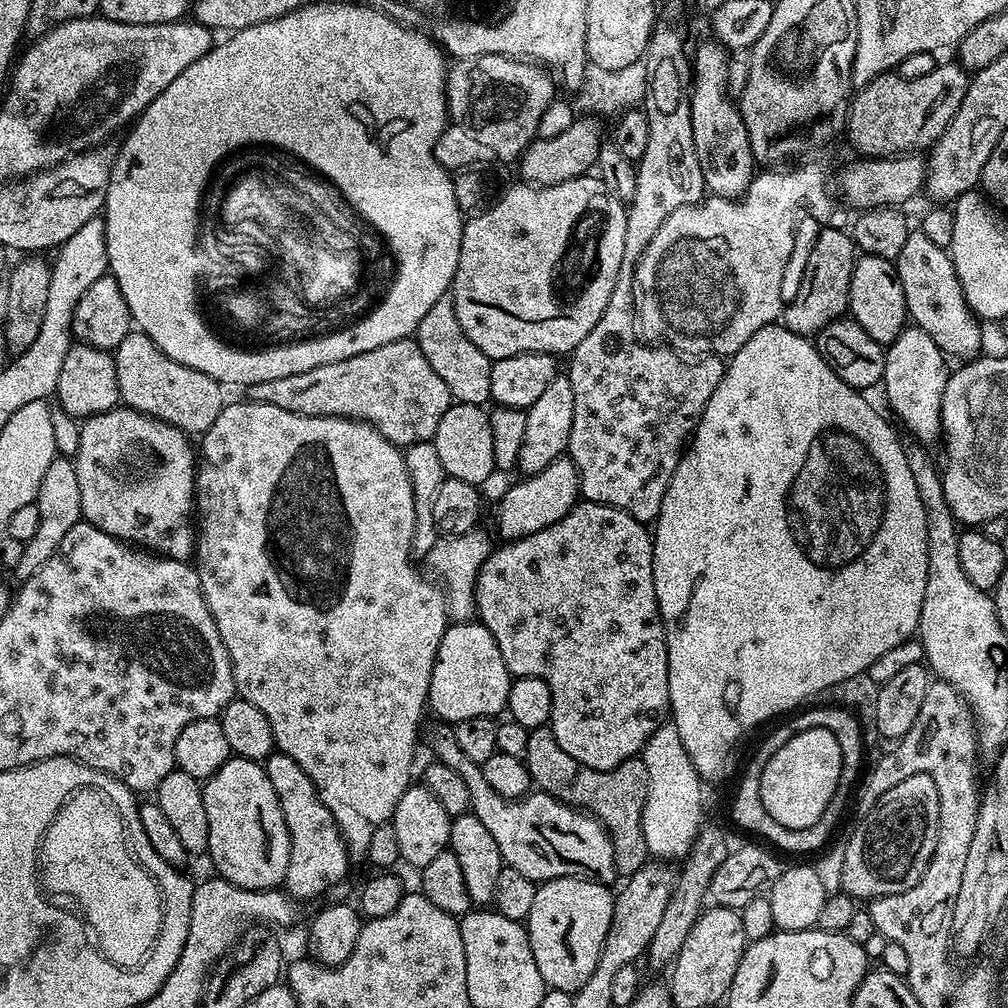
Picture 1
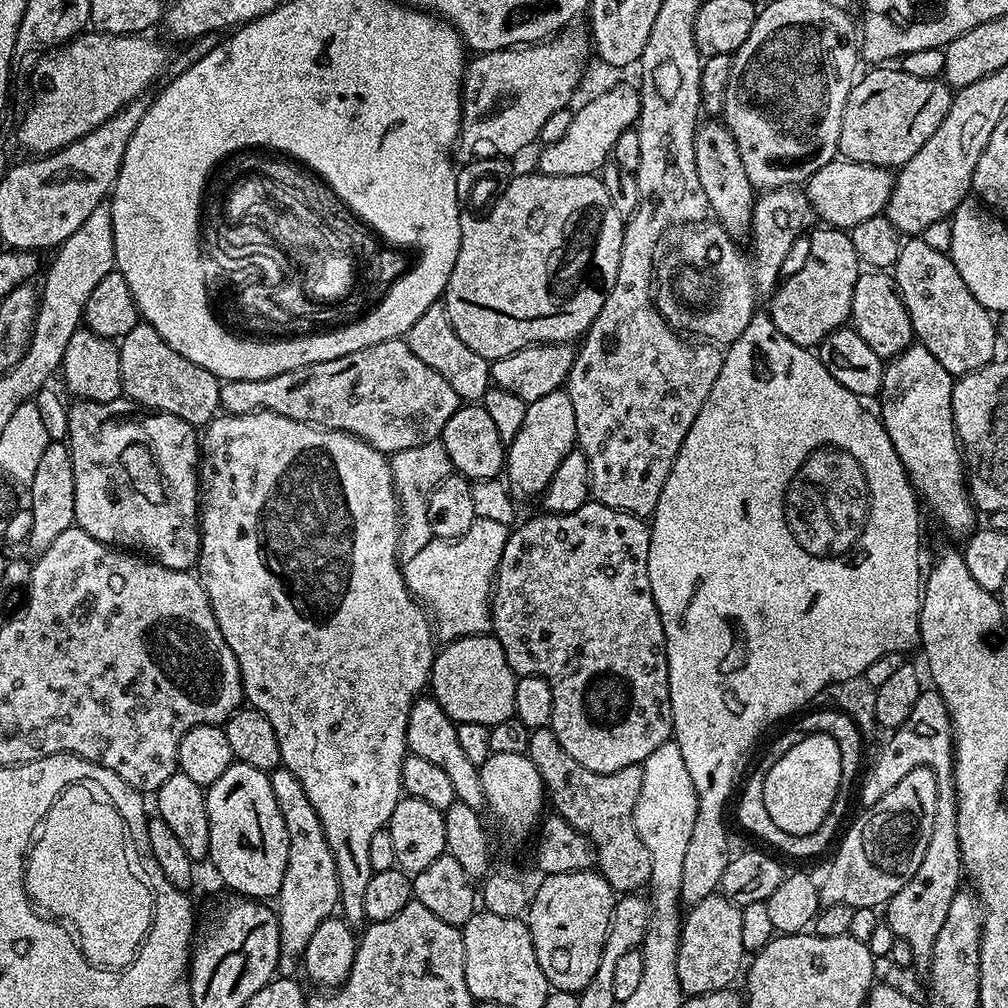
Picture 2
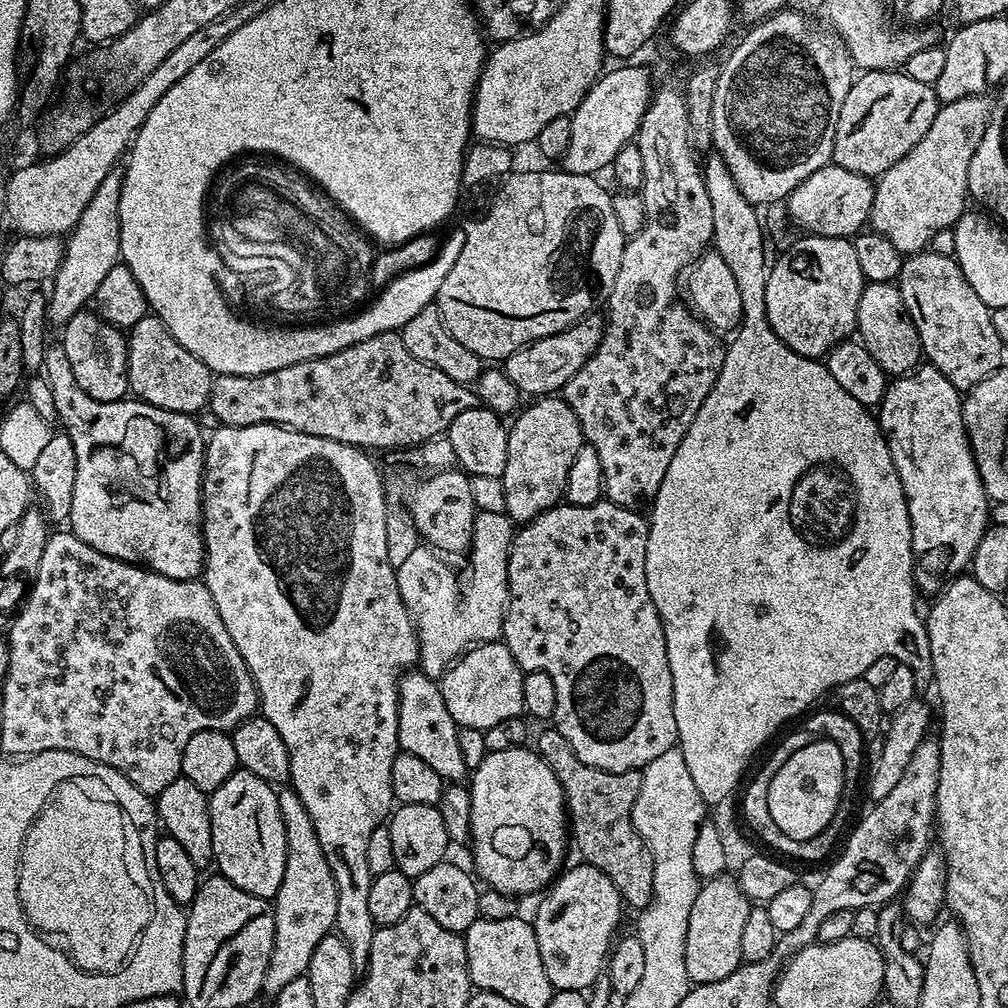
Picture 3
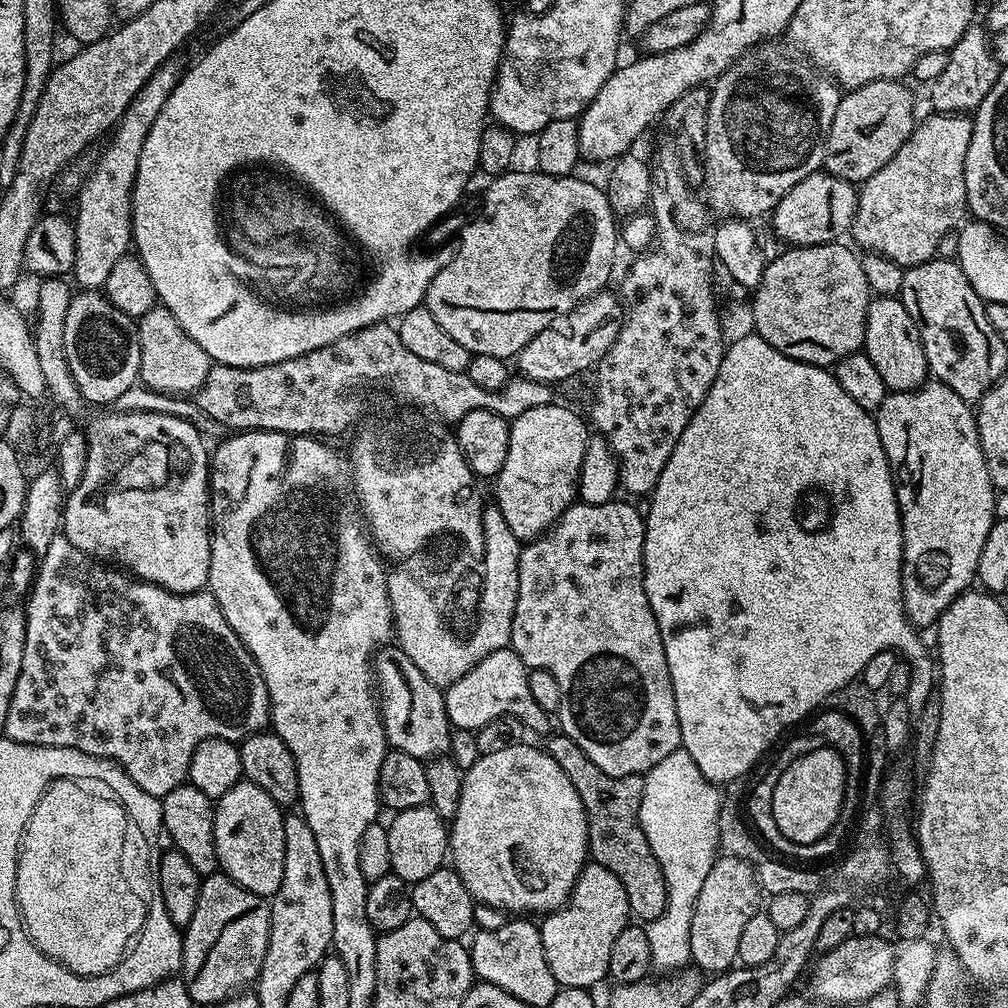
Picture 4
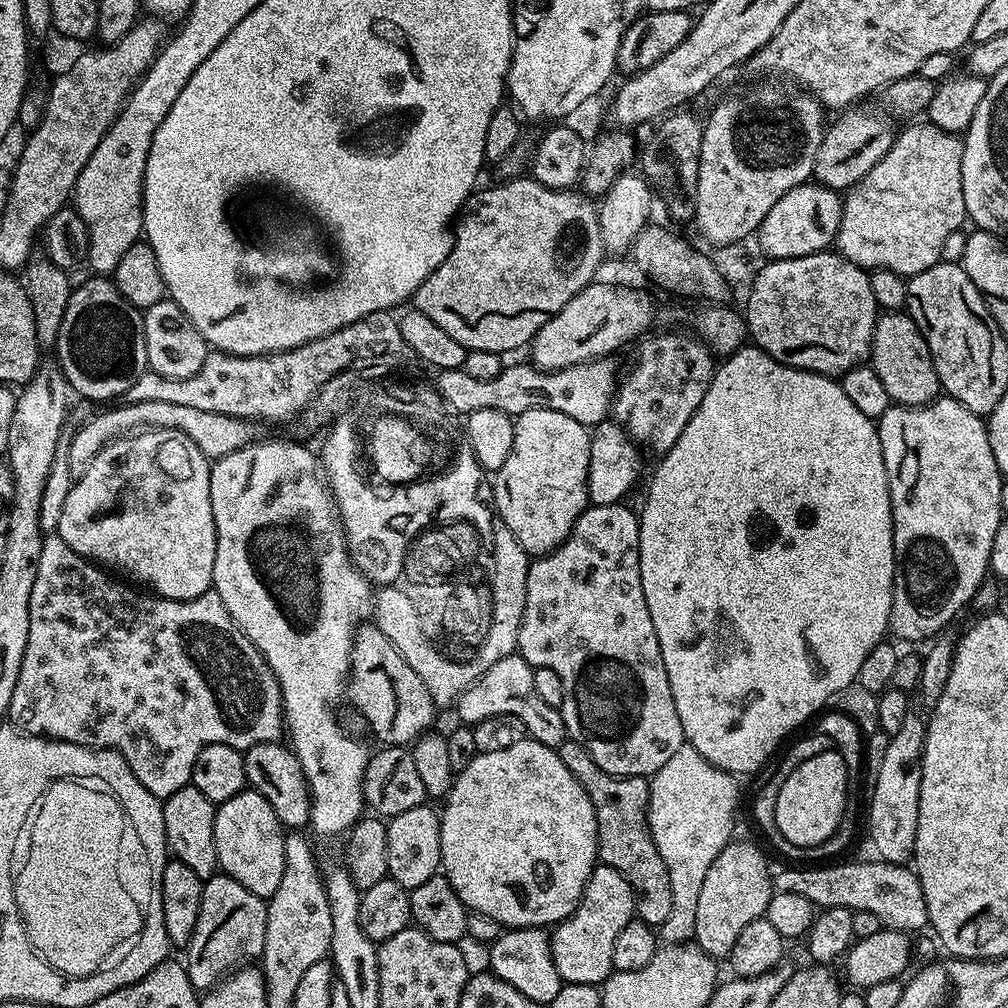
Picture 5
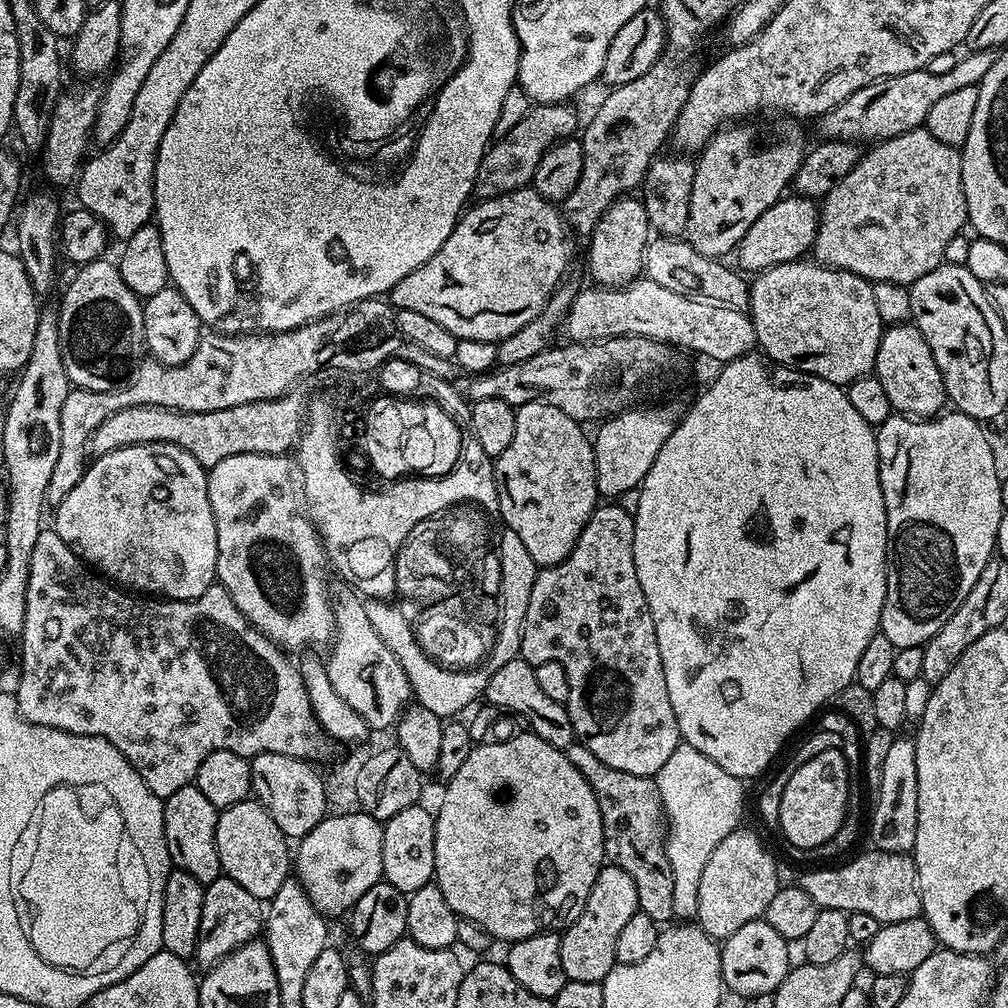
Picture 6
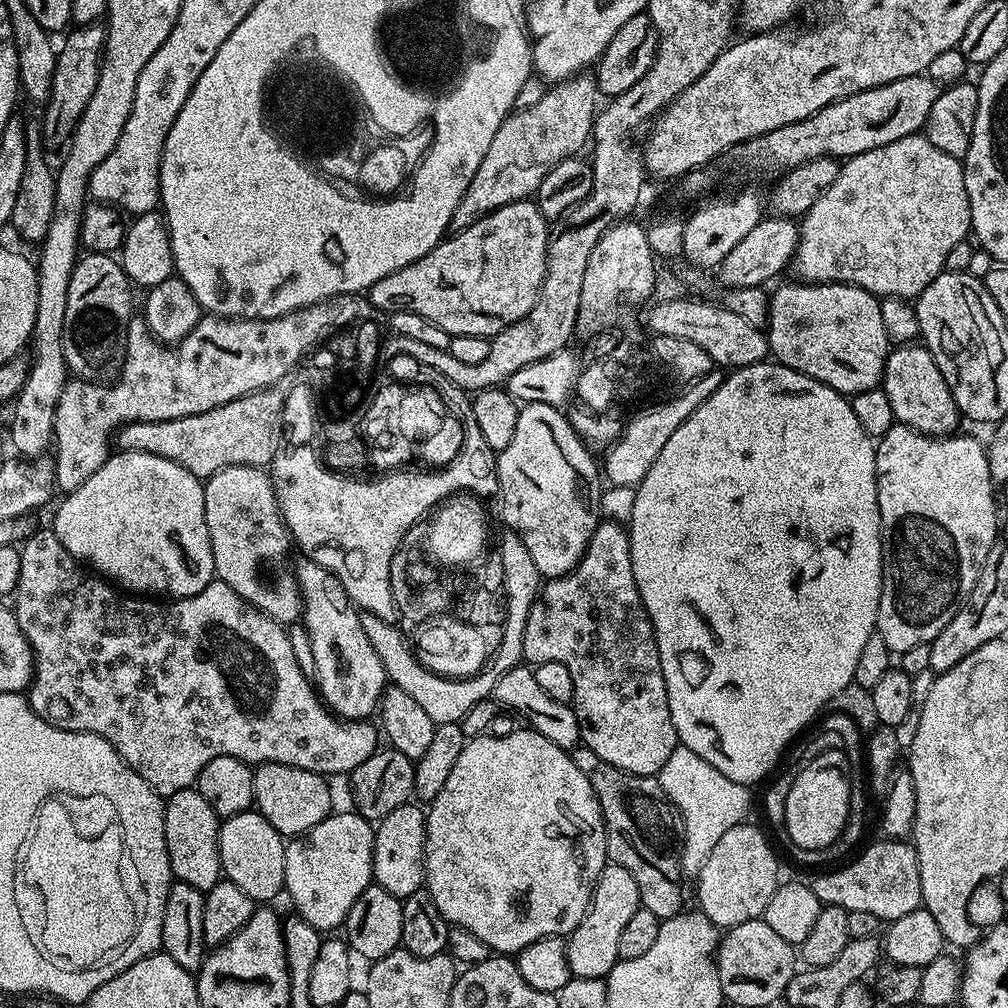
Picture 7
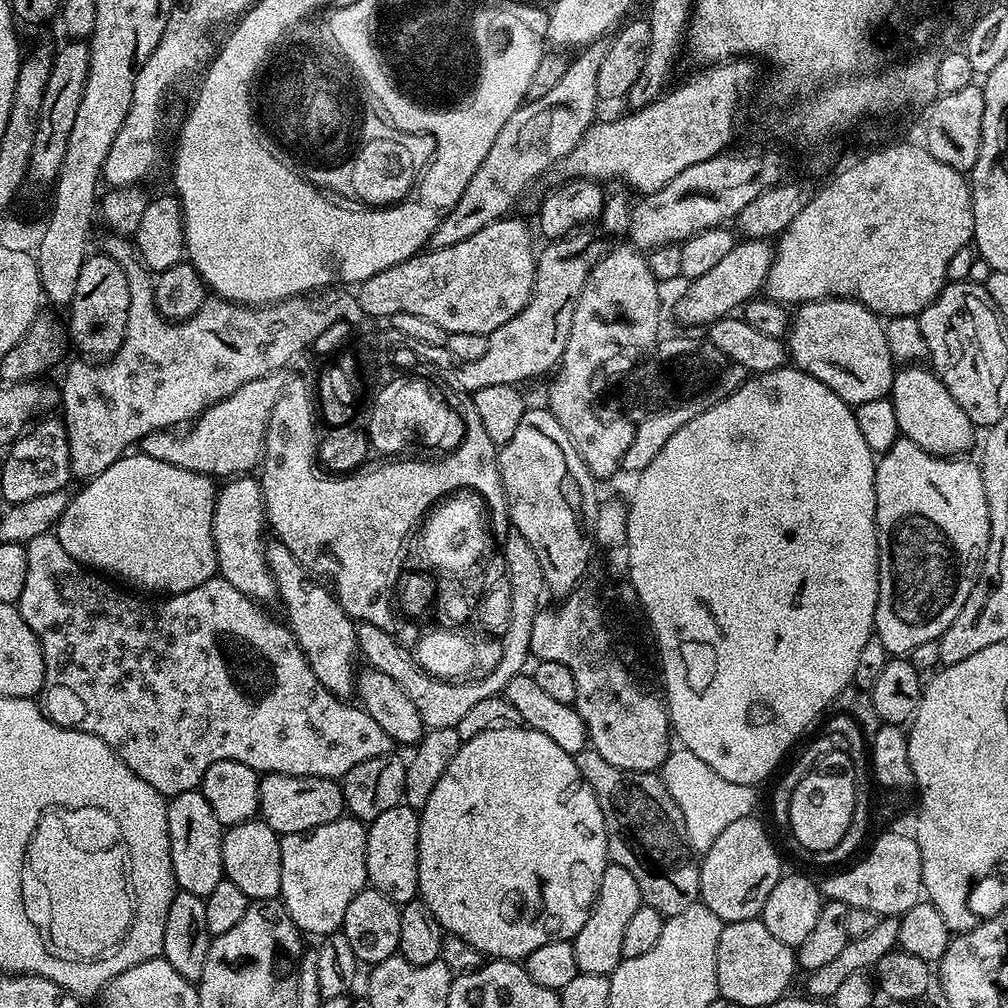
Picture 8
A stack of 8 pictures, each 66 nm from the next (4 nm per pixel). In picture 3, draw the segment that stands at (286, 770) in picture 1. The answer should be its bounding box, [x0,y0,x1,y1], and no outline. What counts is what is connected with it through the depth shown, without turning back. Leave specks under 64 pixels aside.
[264,786,338,998]

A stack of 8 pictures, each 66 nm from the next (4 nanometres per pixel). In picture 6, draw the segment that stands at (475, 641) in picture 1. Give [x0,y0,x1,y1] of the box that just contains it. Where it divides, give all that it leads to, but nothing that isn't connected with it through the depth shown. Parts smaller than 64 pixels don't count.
[483,658,576,750]

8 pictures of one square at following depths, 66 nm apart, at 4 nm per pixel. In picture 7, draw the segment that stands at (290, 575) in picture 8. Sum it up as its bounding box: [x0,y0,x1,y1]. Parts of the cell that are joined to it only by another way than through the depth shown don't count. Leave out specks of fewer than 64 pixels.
[294,558,389,720]

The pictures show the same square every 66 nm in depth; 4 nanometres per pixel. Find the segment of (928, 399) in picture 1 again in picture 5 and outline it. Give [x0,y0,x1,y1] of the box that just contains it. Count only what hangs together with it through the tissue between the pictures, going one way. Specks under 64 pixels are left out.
[878,395,1005,641]

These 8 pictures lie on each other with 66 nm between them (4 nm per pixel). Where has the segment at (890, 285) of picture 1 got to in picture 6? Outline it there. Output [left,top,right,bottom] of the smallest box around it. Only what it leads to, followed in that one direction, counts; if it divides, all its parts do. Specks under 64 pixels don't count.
[874,322,948,418]

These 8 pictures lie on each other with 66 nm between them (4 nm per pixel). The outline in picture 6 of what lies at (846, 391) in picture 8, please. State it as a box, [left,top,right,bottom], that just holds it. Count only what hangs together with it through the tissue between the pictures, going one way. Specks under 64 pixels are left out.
[748,258,886,386]

